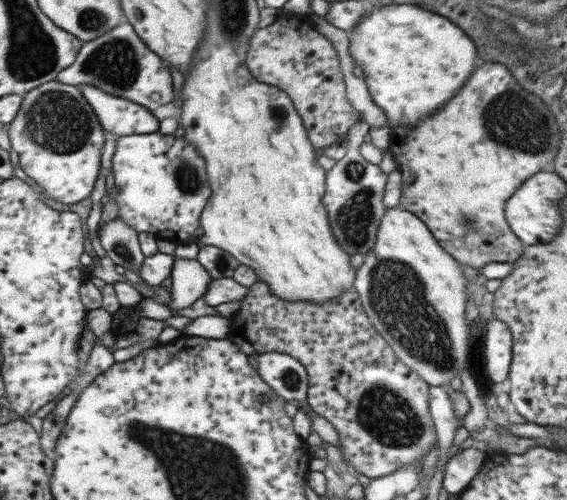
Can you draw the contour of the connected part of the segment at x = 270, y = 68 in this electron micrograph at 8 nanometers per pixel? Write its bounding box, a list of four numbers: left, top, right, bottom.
[246,19,360,149]

